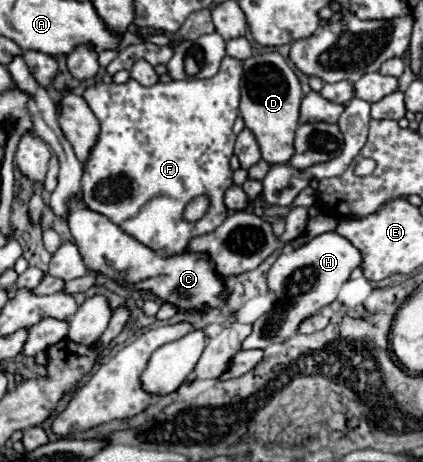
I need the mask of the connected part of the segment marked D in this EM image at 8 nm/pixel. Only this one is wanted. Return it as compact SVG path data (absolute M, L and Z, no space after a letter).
M278 52L258 54L244 60L240 114L246 128L256 136L262 158L270 164L284 164L294 154L294 132L298 128L298 110L302 102L302 88L298 76Z

